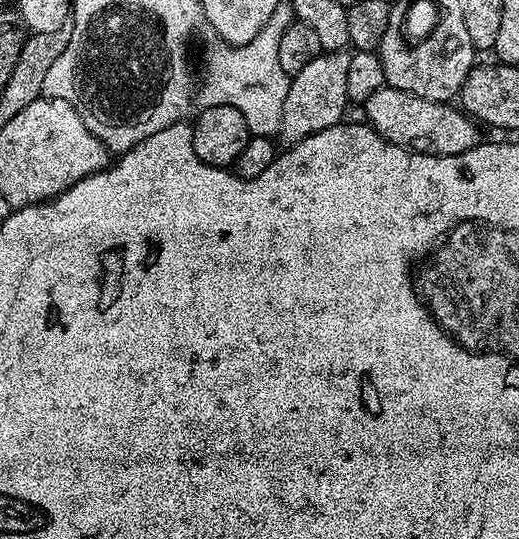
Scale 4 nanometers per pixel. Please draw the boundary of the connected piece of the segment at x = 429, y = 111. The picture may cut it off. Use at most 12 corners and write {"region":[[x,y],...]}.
{"region":[[381,86],[364,104],[384,140],[463,154],[480,126],[450,102]]}

